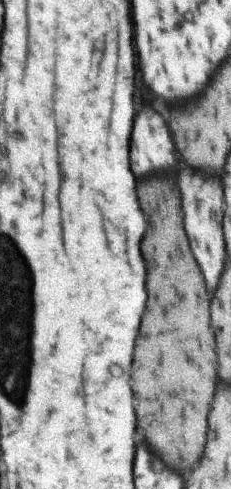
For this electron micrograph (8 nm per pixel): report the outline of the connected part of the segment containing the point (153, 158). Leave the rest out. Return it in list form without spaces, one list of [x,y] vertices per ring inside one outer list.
[[[154,108],[140,110],[132,138],[134,174],[148,176],[172,168],[174,162],[174,140],[166,120]]]

